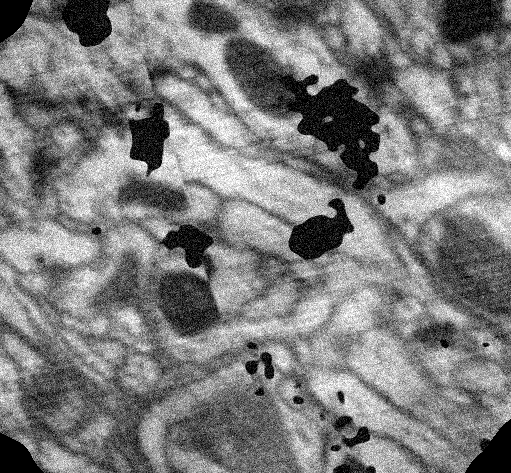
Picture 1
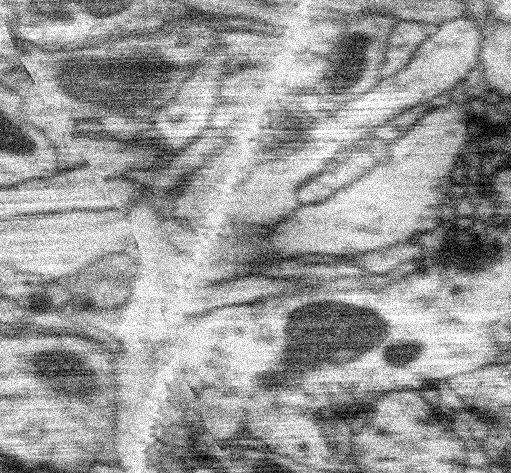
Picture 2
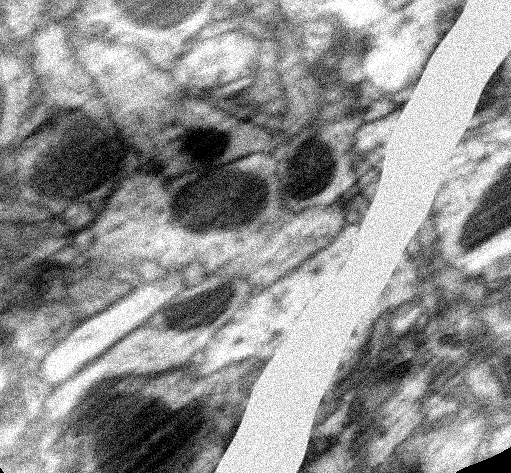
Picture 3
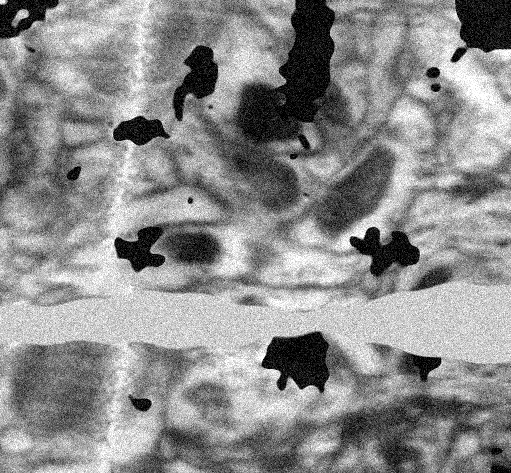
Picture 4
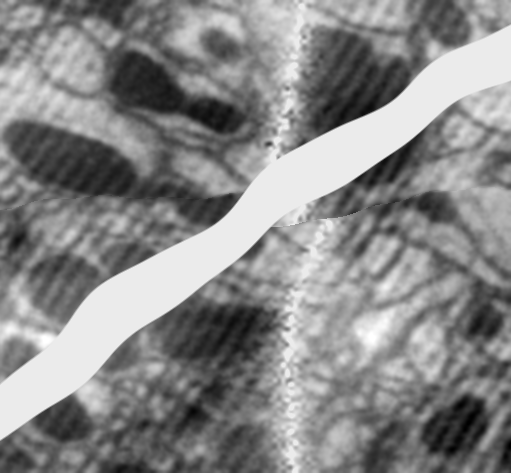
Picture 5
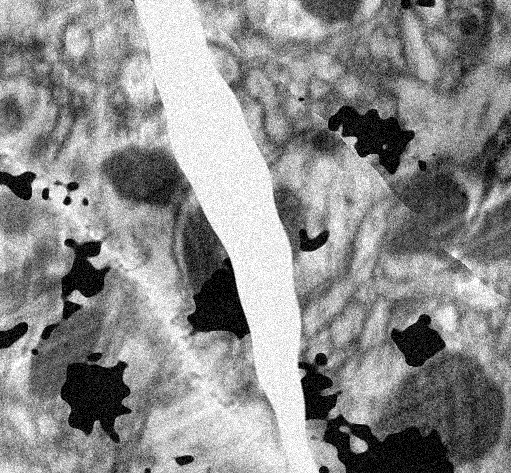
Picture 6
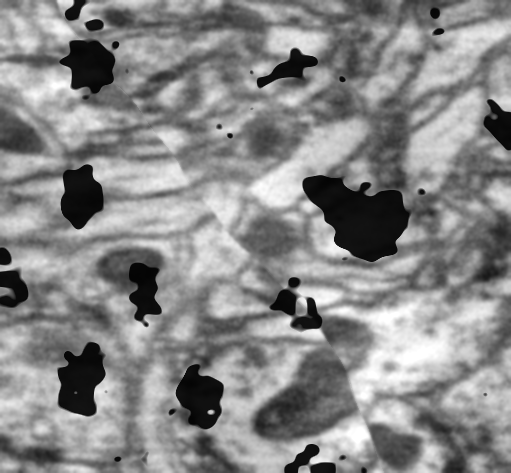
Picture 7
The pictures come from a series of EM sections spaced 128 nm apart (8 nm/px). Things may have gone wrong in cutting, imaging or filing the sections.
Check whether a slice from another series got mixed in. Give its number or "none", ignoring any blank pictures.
5

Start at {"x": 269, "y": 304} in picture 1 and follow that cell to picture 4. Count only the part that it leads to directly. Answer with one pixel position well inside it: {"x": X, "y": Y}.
{"x": 158, "y": 164}

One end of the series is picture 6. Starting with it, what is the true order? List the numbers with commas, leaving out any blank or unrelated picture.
6, 3, 4, 1, 2, 7

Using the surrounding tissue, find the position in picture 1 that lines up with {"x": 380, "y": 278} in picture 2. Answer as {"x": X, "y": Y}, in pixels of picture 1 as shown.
{"x": 196, "y": 84}

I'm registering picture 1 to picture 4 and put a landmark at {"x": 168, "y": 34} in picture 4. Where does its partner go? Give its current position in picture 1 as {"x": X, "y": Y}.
{"x": 215, "y": 417}

